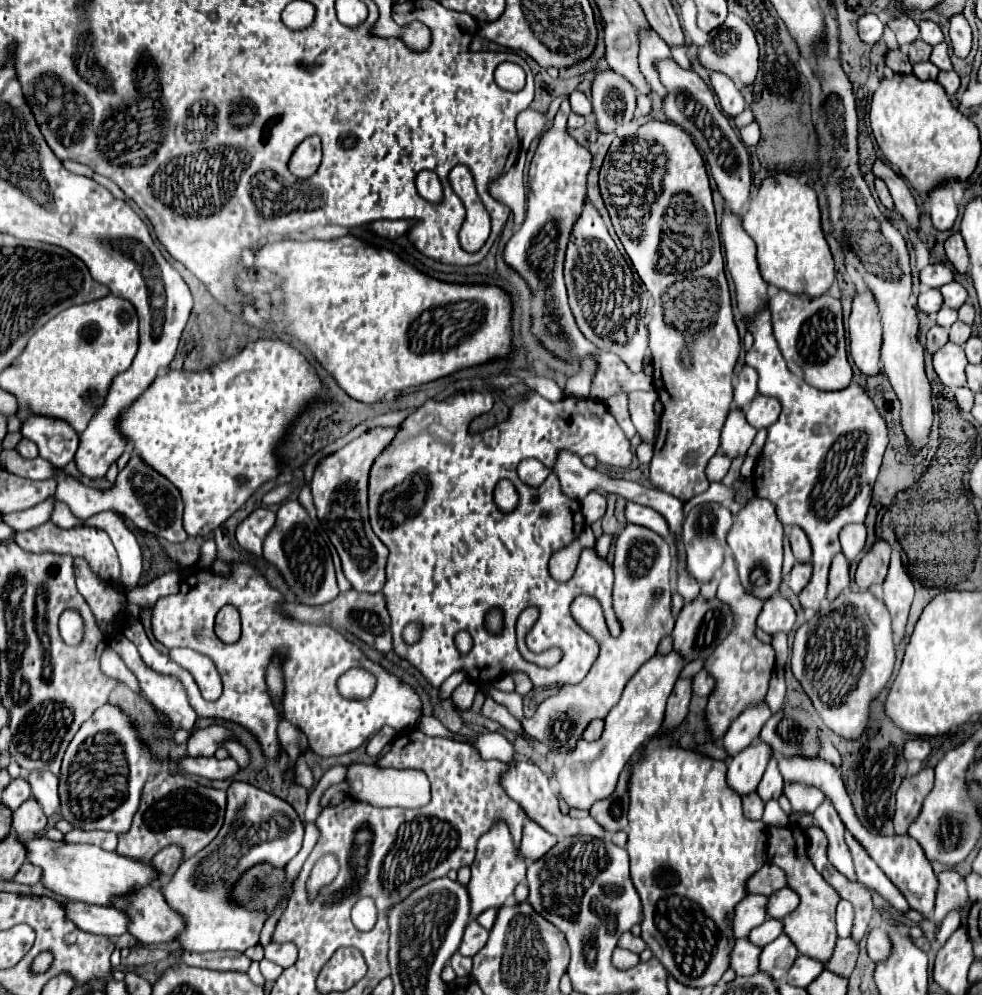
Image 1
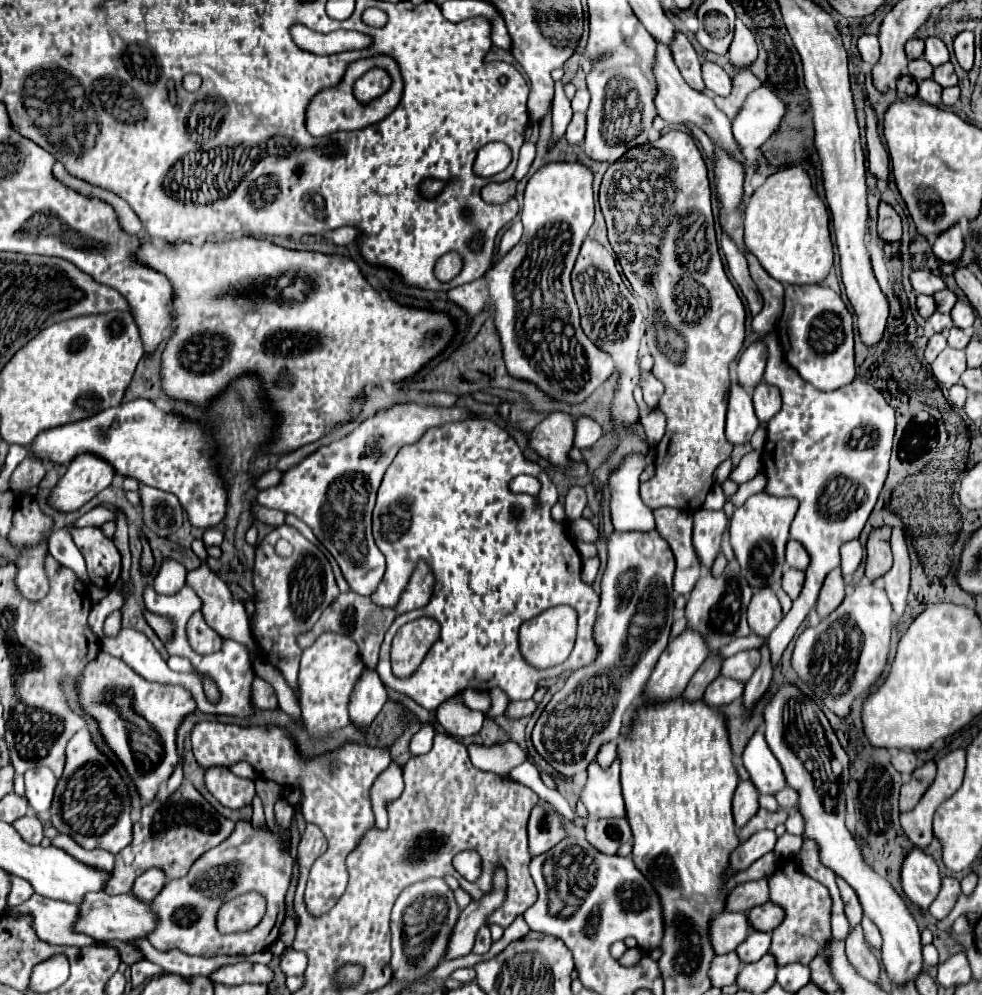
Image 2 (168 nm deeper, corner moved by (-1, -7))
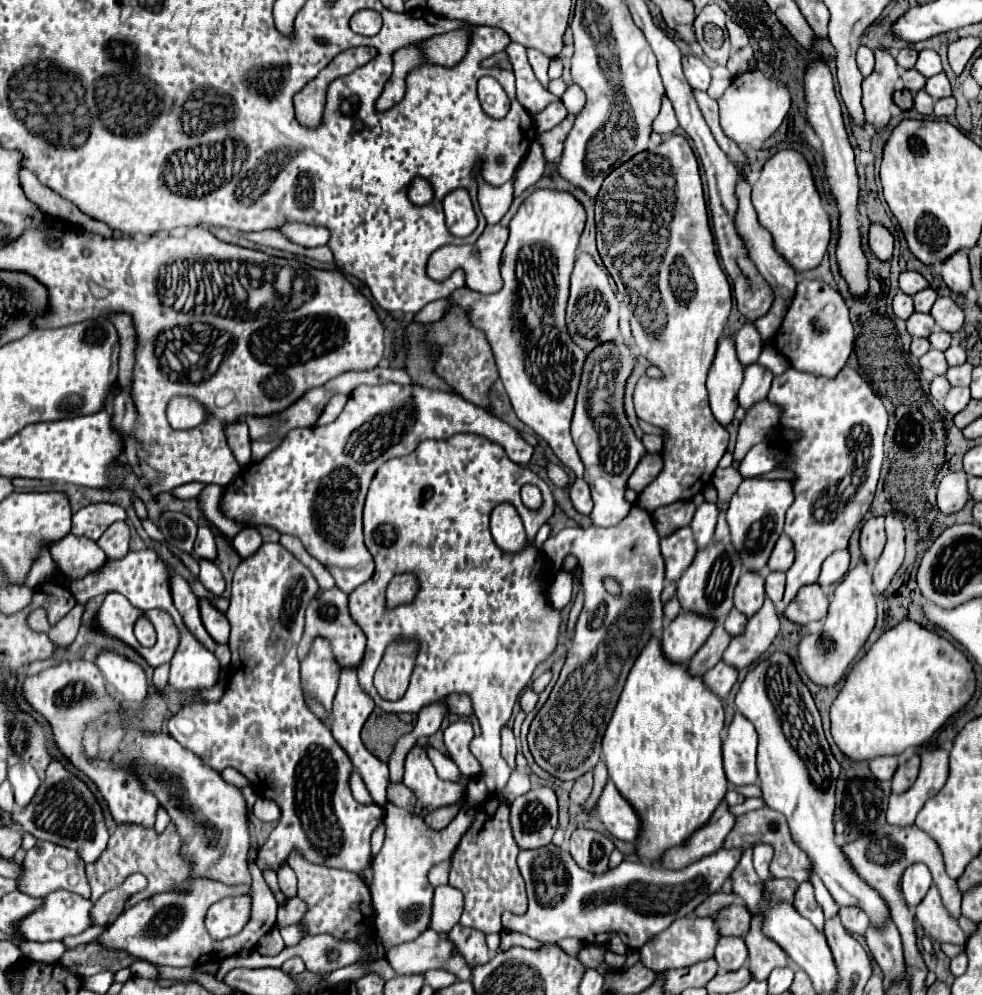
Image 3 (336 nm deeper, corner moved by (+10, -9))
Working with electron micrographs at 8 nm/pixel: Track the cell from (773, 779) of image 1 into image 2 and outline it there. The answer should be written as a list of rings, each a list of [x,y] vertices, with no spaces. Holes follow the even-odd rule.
[[[756,730],[742,752],[742,764],[760,794],[776,794],[786,786],[782,768],[764,740],[764,732]]]

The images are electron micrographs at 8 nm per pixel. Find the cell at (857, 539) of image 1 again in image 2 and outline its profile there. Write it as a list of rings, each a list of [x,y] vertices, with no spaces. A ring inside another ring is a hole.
[[[850,540],[850,542],[846,542],[842,546],[840,554],[842,554],[842,564],[840,564],[842,576],[844,576],[846,582],[850,582],[852,574],[856,572],[856,568],[860,566],[860,562],[864,558],[864,550],[862,550],[862,546],[860,546],[858,540]]]

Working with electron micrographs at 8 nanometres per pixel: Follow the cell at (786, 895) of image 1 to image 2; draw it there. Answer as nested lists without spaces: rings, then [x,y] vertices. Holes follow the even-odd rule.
[[[764,902],[762,906],[754,906],[754,910],[748,912],[748,922],[758,932],[772,932],[782,922],[782,908],[778,908],[772,902]]]

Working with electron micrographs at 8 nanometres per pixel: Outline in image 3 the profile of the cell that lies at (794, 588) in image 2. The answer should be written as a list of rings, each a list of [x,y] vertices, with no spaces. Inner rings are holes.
[[[771,572],[765,580],[767,596],[777,604],[783,598],[783,590],[785,590],[785,574],[783,572]]]

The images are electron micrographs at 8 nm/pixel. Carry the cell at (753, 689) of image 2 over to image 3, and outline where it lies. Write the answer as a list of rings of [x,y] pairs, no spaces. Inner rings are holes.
[[[731,610],[731,616],[727,616],[727,620],[723,622],[725,630],[735,638],[735,636],[741,636],[745,632],[745,626],[747,626],[747,618],[741,614],[741,612],[735,612]]]

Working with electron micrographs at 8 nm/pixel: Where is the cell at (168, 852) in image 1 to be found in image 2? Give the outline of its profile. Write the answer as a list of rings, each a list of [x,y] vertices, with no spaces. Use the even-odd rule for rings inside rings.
[[[150,868],[150,870],[146,870],[146,874],[136,878],[130,892],[134,896],[138,896],[142,902],[152,902],[158,896],[158,892],[162,890],[162,886],[164,886],[164,872],[158,868]]]

